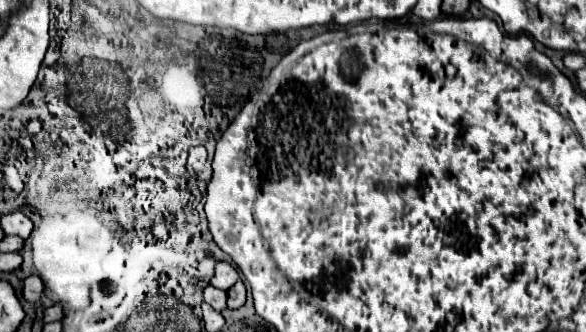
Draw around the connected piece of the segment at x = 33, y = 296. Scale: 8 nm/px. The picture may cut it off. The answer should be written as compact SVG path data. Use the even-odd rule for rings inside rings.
M31 275L31 277L27 277L23 283L25 283L25 285L23 285L23 297L25 297L27 301L33 301L33 303L39 301L41 295L43 295L43 289L45 289L41 277L39 277L39 275Z

